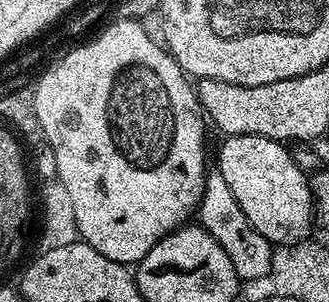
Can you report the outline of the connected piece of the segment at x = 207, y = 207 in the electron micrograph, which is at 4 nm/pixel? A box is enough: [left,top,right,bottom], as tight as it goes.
[197,171,272,281]

